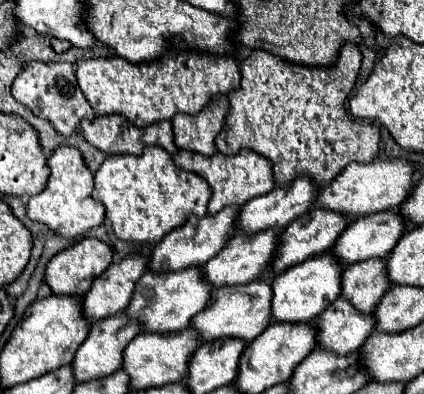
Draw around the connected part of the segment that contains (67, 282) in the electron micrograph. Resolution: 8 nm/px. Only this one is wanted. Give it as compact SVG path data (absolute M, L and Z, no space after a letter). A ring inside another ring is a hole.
M85 237L81 239L79 243L75 243L73 247L57 253L49 265L47 265L47 271L45 271L45 281L49 283L51 291L55 295L85 295L93 283L95 277L99 277L113 261L113 249L95 239L95 237Z

